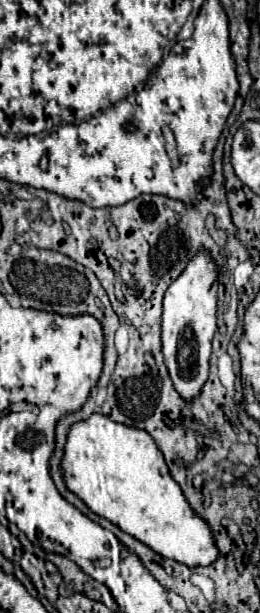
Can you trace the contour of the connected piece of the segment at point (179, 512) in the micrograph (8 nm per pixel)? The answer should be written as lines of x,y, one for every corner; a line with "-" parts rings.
93,414
69,430
61,466
67,488
95,514
123,528
123,532
141,540
161,556
189,568
209,566
219,558
207,520
191,510
155,440
145,430
127,428
103,414

